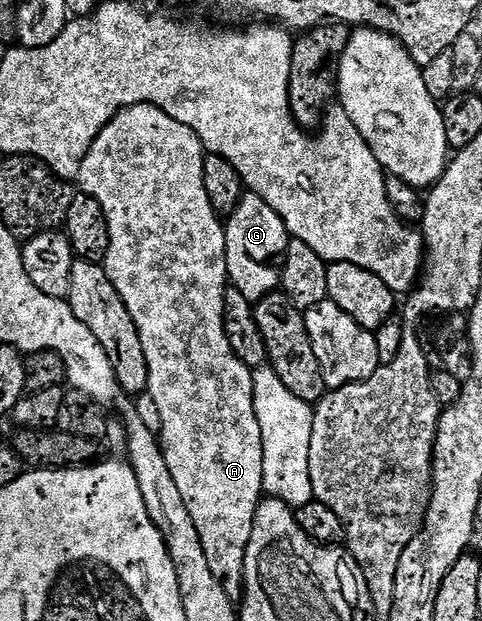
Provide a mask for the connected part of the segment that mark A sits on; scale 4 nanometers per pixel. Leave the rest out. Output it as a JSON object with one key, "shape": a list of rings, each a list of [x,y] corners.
{"shape":[[[139,104],[124,108],[98,134],[98,138],[90,146],[86,158],[80,163],[78,188],[83,195],[94,198],[98,206],[106,214],[106,222],[110,230],[110,250],[106,254],[103,266],[110,282],[114,282],[114,290],[126,302],[126,310],[130,310],[130,318],[134,318],[134,326],[138,326],[138,334],[142,338],[142,350],[146,350],[146,366],[148,367],[148,391],[158,406],[162,417],[162,430],[158,439],[164,450],[166,466],[174,483],[182,493],[182,502],[186,502],[186,510],[190,510],[190,518],[194,518],[194,530],[198,530],[198,538],[202,538],[202,550],[206,550],[206,563],[209,564],[214,578],[222,586],[229,599],[233,602],[241,599],[244,591],[244,563],[246,550],[250,542],[250,534],[254,530],[256,508],[265,495],[264,475],[262,474],[262,426],[258,426],[258,414],[254,414],[254,382],[253,369],[247,368],[230,350],[230,342],[224,329],[224,291],[230,286],[228,267],[226,266],[226,234],[221,217],[210,206],[210,194],[206,194],[204,181],[204,143],[190,130],[190,126],[182,126],[182,122],[174,122],[170,114],[158,110],[152,104]]]}

